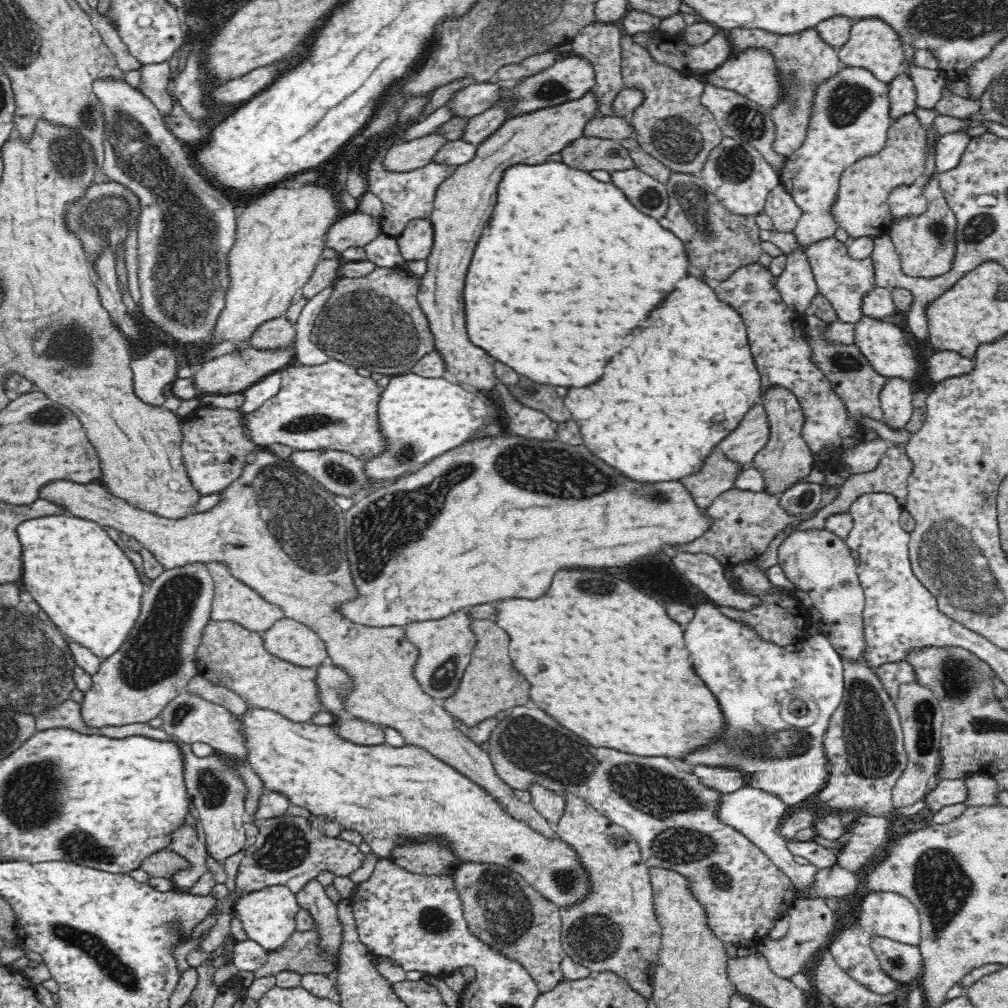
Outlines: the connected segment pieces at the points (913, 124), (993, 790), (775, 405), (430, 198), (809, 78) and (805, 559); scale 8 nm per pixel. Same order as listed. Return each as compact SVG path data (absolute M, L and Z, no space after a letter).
M909 112L899 116L892 124L887 135L887 142L880 152L863 156L862 159L845 168L840 178L840 190L836 204L832 206L832 215L838 226L846 230L850 238L869 236L874 238L878 235L888 234L886 231L892 221L890 205L888 204L889 194L899 184L912 184L919 182L924 175L925 162L927 161L927 142L929 137L928 127L923 125L915 112Z
M972 775L965 779L966 798L961 803L964 807L1000 805L998 794L1003 788L998 781L988 775Z
M770 388L759 403L765 408L770 432L768 442L756 453L750 466L762 473L767 482L766 492L778 497L806 477L816 463L807 444L799 437L804 415L792 392L786 388Z
M428 95L410 98L404 108L400 108L400 120L392 124L391 128L380 137L369 141L354 160L353 165L362 165L366 179L368 179L368 190L378 196L383 204L380 222L383 232L391 237L402 234L408 223L414 219L429 219L433 211L433 204L436 190L449 176L452 176L456 166L442 166L441 164L428 163L422 168L412 170L412 172L386 172L383 169L381 160L384 153L392 145L396 145L401 140L401 135L408 130L409 126L415 124L415 120L420 120L423 114L423 106L428 102Z
M736 28L732 29L728 36L731 36L734 45L742 49L751 46L766 47L774 53L778 67L781 69L780 75L782 75L782 85L786 89L786 98L784 102L780 102L769 111L776 128L772 150L780 156L790 156L802 146L806 138L813 88L820 81L840 70L842 63L838 48L824 42L814 28L787 35L777 35L760 28Z
M809 528L809 529L796 529L792 531L788 538L778 546L778 555L777 555L777 565L784 571L786 578L791 581L794 586L794 589L802 590L802 592L806 592L808 596L812 599L812 604L815 608L823 615L822 624L820 628L820 632L828 638L828 641L832 643L832 647L838 651L840 656L844 655L844 657L852 657L852 659L858 659L858 661L865 662L863 658L861 658L861 654L863 653L863 610L865 605L865 594L863 593L863 589L861 588L861 584L859 583L858 578L858 566L856 565L856 558L852 557L851 549L846 545L844 539L830 530L826 528Z

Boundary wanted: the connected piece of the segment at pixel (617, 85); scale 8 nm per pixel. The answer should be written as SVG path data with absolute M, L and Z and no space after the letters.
M593 23L584 28L574 39L571 40L574 54L582 56L595 68L596 77L591 88L598 95L598 112L601 116L616 116L614 111L614 100L618 93L625 87L621 72L621 46L620 40L623 38L620 30L613 25Z

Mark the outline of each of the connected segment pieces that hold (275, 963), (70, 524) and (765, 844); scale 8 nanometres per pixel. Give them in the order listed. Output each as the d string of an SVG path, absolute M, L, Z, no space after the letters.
M315 928L308 932L295 931L286 944L277 951L271 951L265 964L252 972L254 979L276 977L283 971L300 974L321 973L328 975L334 970L330 957L322 957L317 947L318 935Z
M67 513L52 514L24 520L16 534L22 547L22 590L32 594L64 636L103 659L120 648L135 626L146 588L135 565L102 527Z
M742 787L728 794L721 794L715 812L716 818L730 828L735 828L752 844L755 844L786 876L797 889L807 888L812 884L818 868L813 864L800 865L794 861L794 855L788 850L787 840L779 833L780 818L786 812L787 804L773 794L763 790Z

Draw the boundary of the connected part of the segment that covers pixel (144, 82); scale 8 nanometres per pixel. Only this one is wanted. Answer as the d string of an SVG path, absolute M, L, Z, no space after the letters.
M168 61L141 64L138 72L140 72L139 88L158 107L161 116L166 116L171 111L173 101L168 91L168 84L171 82Z

